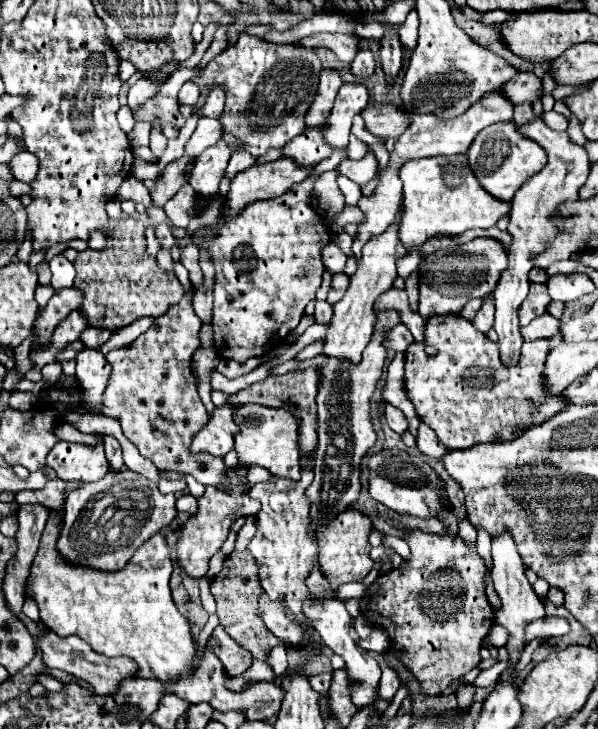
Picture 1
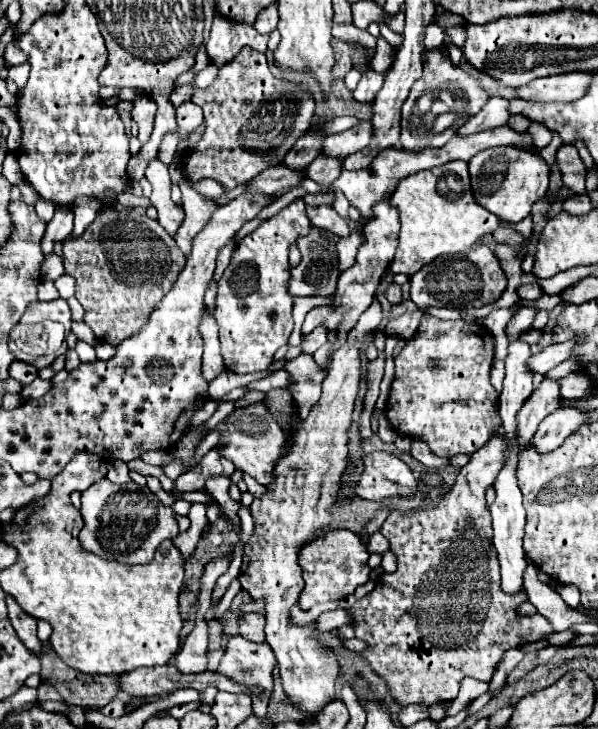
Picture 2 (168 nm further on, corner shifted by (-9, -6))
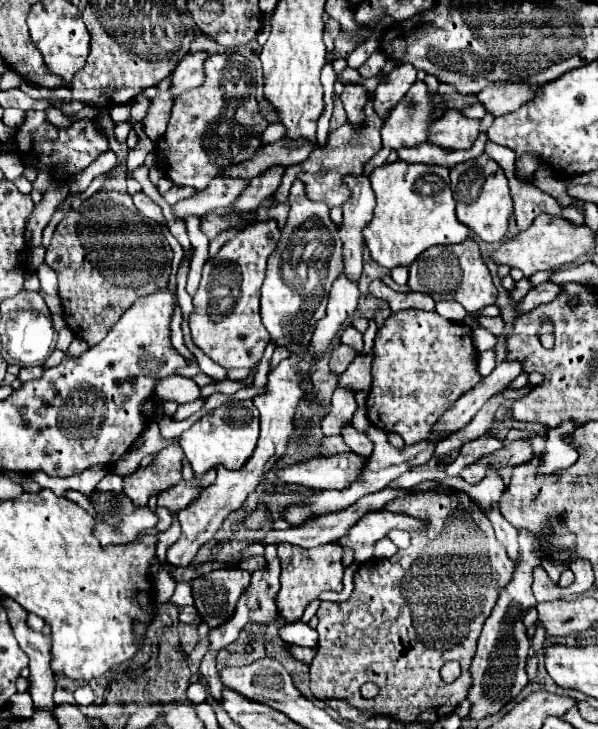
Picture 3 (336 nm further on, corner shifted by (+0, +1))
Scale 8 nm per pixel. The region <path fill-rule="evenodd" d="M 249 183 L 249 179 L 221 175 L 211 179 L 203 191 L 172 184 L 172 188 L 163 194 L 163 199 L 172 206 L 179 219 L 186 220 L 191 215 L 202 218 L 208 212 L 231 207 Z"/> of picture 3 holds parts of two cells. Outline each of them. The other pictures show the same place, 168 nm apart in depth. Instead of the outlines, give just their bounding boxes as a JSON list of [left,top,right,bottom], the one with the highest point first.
[[173,175,249,220],[163,184,199,206]]

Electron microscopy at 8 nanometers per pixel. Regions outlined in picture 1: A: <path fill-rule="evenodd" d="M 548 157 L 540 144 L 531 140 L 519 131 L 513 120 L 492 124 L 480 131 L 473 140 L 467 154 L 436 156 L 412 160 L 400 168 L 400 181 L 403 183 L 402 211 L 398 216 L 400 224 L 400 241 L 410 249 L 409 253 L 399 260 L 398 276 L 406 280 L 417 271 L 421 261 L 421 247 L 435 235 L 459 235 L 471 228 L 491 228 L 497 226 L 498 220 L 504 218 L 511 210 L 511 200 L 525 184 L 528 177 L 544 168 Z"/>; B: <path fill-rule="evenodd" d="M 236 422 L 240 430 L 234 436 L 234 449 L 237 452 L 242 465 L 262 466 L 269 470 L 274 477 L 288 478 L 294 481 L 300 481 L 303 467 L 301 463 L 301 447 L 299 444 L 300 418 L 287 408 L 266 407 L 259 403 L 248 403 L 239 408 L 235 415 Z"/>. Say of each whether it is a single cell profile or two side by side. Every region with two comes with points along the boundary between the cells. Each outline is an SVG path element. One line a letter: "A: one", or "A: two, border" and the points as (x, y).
A: two, border (467, 154), (469, 168), (479, 183), (497, 198), (510, 201)
B: one

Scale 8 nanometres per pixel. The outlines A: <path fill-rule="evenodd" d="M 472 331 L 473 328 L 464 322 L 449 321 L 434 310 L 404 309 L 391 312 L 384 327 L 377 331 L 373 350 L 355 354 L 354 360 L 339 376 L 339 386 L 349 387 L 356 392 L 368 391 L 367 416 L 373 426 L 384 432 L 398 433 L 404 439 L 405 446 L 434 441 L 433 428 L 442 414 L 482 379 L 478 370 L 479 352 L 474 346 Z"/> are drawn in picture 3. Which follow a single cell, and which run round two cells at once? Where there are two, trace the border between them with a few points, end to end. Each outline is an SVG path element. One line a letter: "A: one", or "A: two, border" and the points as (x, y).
A: two, border (374, 350), (374, 358), (371, 362), (372, 380), (369, 392)

